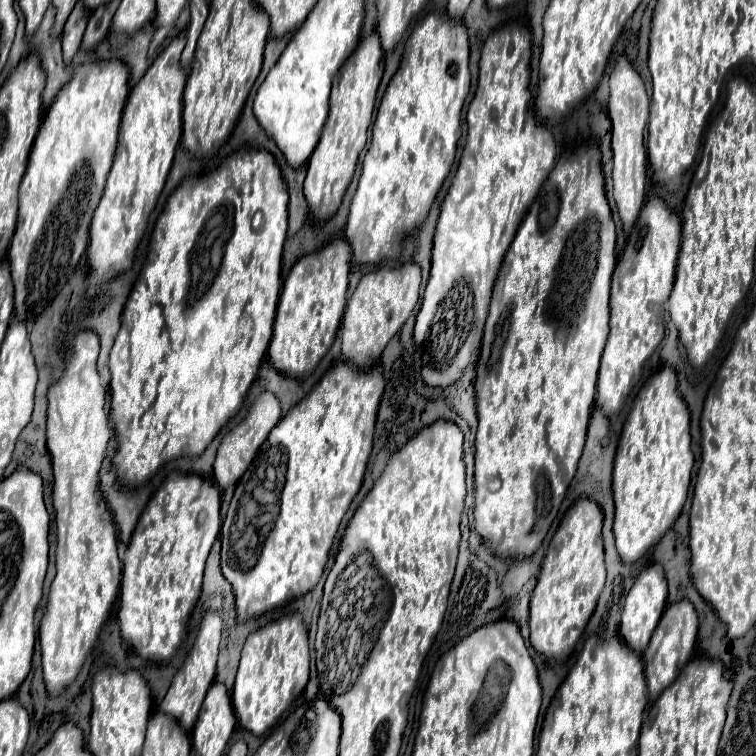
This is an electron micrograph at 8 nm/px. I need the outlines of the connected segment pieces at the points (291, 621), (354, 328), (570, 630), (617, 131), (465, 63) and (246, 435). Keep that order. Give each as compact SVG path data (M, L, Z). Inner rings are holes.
M295 613L281 623L271 623L253 631L241 651L241 663L237 669L233 685L233 707L237 721L243 729L253 735L263 735L287 705L305 689L309 681L309 645L307 645L307 627L301 621L301 615Z
M407 261L395 269L377 269L361 277L355 293L347 301L347 309L341 321L341 351L343 357L355 367L369 369L389 343L389 339L403 327L407 317L419 299L421 267L415 261Z
M577 499L575 505L565 513L555 531L545 559L541 563L541 573L531 597L531 645L535 651L543 653L547 659L565 661L575 649L591 613L595 611L599 593L605 585L605 565L603 565L603 541L601 541L603 513L599 505L591 499Z
M617 57L613 71L609 75L609 119L613 125L613 141L611 141L611 149L613 149L613 185L615 185L615 201L617 201L617 209L619 209L619 217L623 221L625 229L631 229L639 209L643 205L645 199L645 147L643 147L643 131L647 125L649 117L649 99L647 99L647 91L645 85L639 77L639 73L633 69L633 65L629 63L627 57Z
M431 13L417 25L407 43L397 73L381 99L377 119L373 123L371 147L363 161L357 193L351 201L345 237L353 247L353 263L377 263L383 257L395 257L401 249L401 239L417 229L435 201L449 169L455 161L457 141L461 137L461 109L469 93L469 41L463 21L451 21L445 13Z
M261 393L261 395L253 401L253 405L251 405L251 409L247 411L245 419L243 419L239 425L235 425L235 427L221 439L221 445L219 445L219 449L217 449L217 457L215 457L215 463L213 463L213 477L215 477L215 481L217 481L217 485L219 485L221 489L227 489L229 485L235 485L235 483L239 481L239 477L247 471L247 467L251 465L255 453L259 451L259 447L263 445L263 441L267 439L269 431L277 425L279 419L281 419L281 405L279 405L277 397L271 395L271 393Z

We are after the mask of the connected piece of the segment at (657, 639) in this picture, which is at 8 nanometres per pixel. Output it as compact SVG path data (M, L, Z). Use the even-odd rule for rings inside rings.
M683 599L679 603L671 603L665 609L665 613L649 641L649 647L643 653L649 699L655 701L661 695L661 691L675 681L675 677L679 675L679 671L683 669L683 665L689 661L689 657L693 653L695 637L697 637L697 613L695 613L693 605L687 599Z

